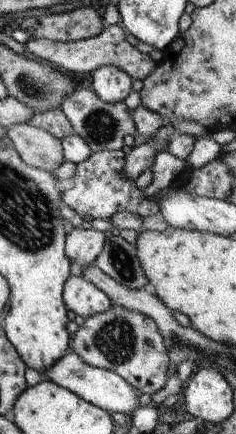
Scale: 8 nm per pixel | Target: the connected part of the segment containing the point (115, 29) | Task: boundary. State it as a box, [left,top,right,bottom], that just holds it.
[25,24,158,80]

